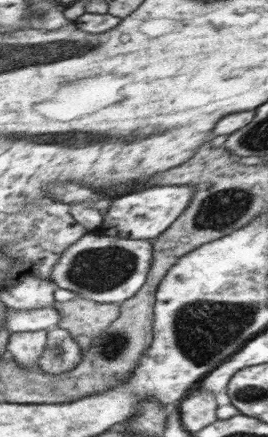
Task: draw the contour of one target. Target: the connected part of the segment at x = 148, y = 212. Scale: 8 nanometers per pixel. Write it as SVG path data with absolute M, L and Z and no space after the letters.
M165 185L151 187L139 192L127 192L127 195L112 199L109 210L103 216L101 225L90 233L125 237L139 240L154 240L185 211L185 208L196 192L193 185Z

